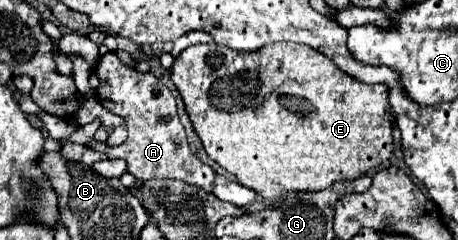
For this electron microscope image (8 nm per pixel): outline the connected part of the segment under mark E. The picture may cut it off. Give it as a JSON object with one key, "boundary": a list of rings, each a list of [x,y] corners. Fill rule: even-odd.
{"boundary":[[[216,42],[210,44],[194,44],[190,48],[186,48],[176,60],[174,66],[170,70],[170,78],[176,84],[176,88],[180,90],[180,96],[186,104],[186,112],[194,124],[196,134],[200,136],[206,154],[216,160],[224,170],[228,170],[230,174],[234,174],[238,178],[238,182],[246,188],[252,188],[256,194],[264,196],[264,198],[280,198],[286,192],[318,192],[326,186],[330,186],[336,180],[352,180],[362,176],[364,172],[376,168],[382,162],[388,162],[390,154],[392,154],[392,114],[390,114],[390,106],[388,106],[388,90],[382,84],[364,84],[358,82],[354,78],[350,78],[346,72],[342,72],[330,58],[326,58],[324,54],[316,52],[310,46],[294,46],[288,42],[276,42],[270,46],[264,46],[262,50],[254,52],[254,54],[238,54],[236,50],[230,50],[228,46],[218,46]]]}

